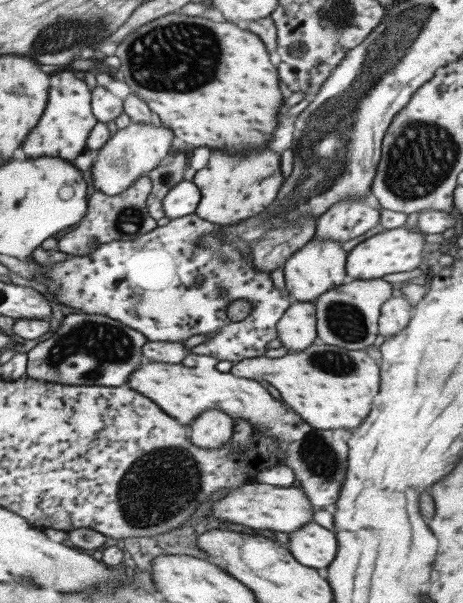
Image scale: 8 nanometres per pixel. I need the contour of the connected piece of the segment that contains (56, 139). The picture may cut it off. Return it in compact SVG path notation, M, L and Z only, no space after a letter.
M67 71L59 77L61 79L57 81L57 85L49 89L47 107L43 115L39 117L37 125L29 131L29 137L25 137L25 141L21 143L21 151L27 157L47 157L49 153L49 157L59 157L71 162L85 150L88 133L96 122L90 108L89 87L85 87L85 83L75 79Z

